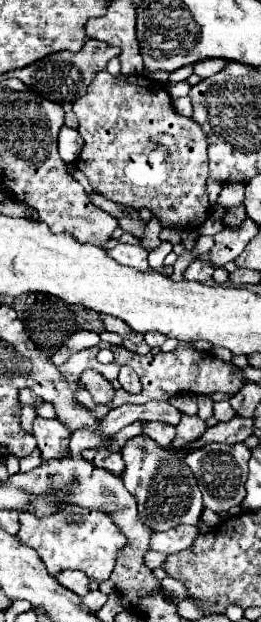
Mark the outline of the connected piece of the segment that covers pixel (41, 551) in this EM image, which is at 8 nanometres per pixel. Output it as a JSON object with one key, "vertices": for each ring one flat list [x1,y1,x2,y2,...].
{"vertices":[[60,506,58,512,48,514,48,516,34,516,32,512,22,512,20,514,20,530,16,538,34,548,38,556,42,558,46,570,56,576,58,572,66,568,74,568,80,564,78,570,82,570,88,578,96,582,104,582,110,578,110,572,114,568,116,552,126,544,126,538,122,532,118,532,116,524,110,520,108,514,96,512,90,508,82,506]]}

